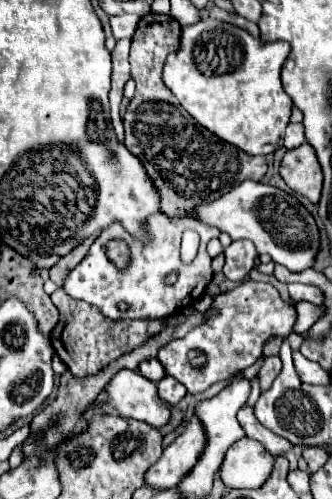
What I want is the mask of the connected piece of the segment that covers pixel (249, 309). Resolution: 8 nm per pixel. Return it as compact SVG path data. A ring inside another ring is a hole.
M248 280L248 282L242 282L240 286L236 286L234 290L226 292L226 294L218 294L214 298L214 304L212 304L212 310L214 310L214 316L210 320L206 320L206 324L200 324L196 326L190 334L186 334L184 338L176 340L176 342L170 342L166 344L160 352L158 352L158 360L162 362L162 366L166 368L166 374L176 378L178 382L182 382L186 386L186 390L190 394L198 394L198 392L204 392L206 388L210 388L214 382L220 382L224 378L230 378L232 374L252 366L260 356L262 356L262 346L268 338L272 336L288 336L292 332L292 326L296 322L296 310L294 306L286 304L278 290L272 286L272 284L266 284L266 282L254 282L254 280ZM192 350L198 350L198 364L192 366L190 364L190 352Z

